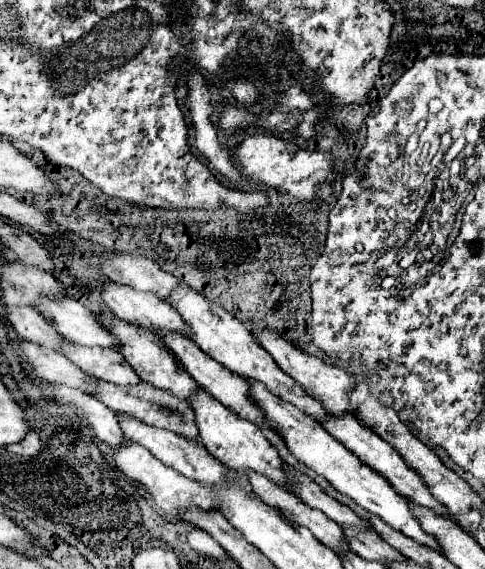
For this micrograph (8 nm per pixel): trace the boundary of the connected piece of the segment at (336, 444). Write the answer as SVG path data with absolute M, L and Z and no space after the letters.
M248 381L250 389L252 389L252 397L256 401L256 405L264 411L266 419L276 425L278 429L282 429L282 439L286 441L290 453L294 453L296 459L300 459L302 463L306 463L308 467L312 467L316 473L324 475L334 489L338 489L340 493L352 497L358 505L362 505L366 511L378 515L384 523L392 525L392 529L404 533L406 537L412 537L414 541L442 553L442 547L438 545L438 541L434 541L434 537L430 537L430 533L426 533L418 519L414 517L414 513L410 511L410 501L396 493L394 487L374 469L370 469L366 463L362 463L352 451L348 451L338 439L334 439L318 421L314 421L312 417L308 417L306 413L300 413L294 405L290 405L288 401L282 401L280 397L274 397L262 383L258 381Z

